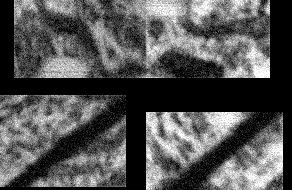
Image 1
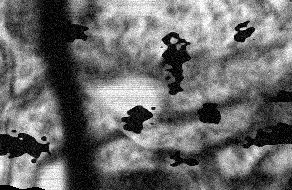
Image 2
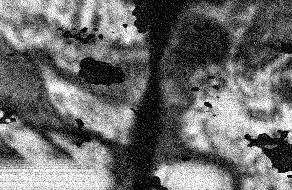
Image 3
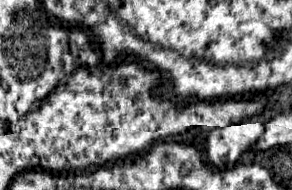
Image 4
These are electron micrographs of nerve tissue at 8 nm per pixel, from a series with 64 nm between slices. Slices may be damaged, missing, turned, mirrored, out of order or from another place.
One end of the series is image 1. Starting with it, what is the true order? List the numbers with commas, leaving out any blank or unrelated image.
1, 4, 2, 3

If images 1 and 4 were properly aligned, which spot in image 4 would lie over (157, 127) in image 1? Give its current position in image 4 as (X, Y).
(182, 1)

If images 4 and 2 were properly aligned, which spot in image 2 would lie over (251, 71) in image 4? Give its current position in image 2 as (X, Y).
(209, 90)

